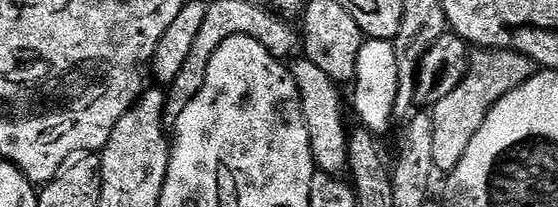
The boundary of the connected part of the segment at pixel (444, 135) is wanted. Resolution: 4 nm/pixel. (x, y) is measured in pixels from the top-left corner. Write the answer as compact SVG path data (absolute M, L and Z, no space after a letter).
M472 50L468 58L466 75L462 77L461 84L439 103L434 104L430 112L433 121L432 168L436 172L451 172L459 164L461 157L465 157L469 142L476 135L477 129L481 129L483 119L492 105L513 89L520 87L524 81L531 78L532 74L531 60L518 55L515 51Z

